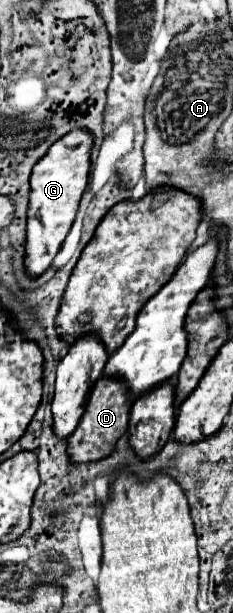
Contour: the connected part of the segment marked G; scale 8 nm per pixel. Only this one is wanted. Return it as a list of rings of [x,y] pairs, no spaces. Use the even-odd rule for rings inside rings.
[[[74,129],[58,139],[46,157],[42,157],[30,175],[30,207],[28,207],[28,231],[26,231],[26,271],[28,275],[44,273],[54,255],[58,253],[62,241],[66,239],[78,205],[80,197],[88,185],[90,173],[90,155],[94,147],[94,135],[88,129]]]

